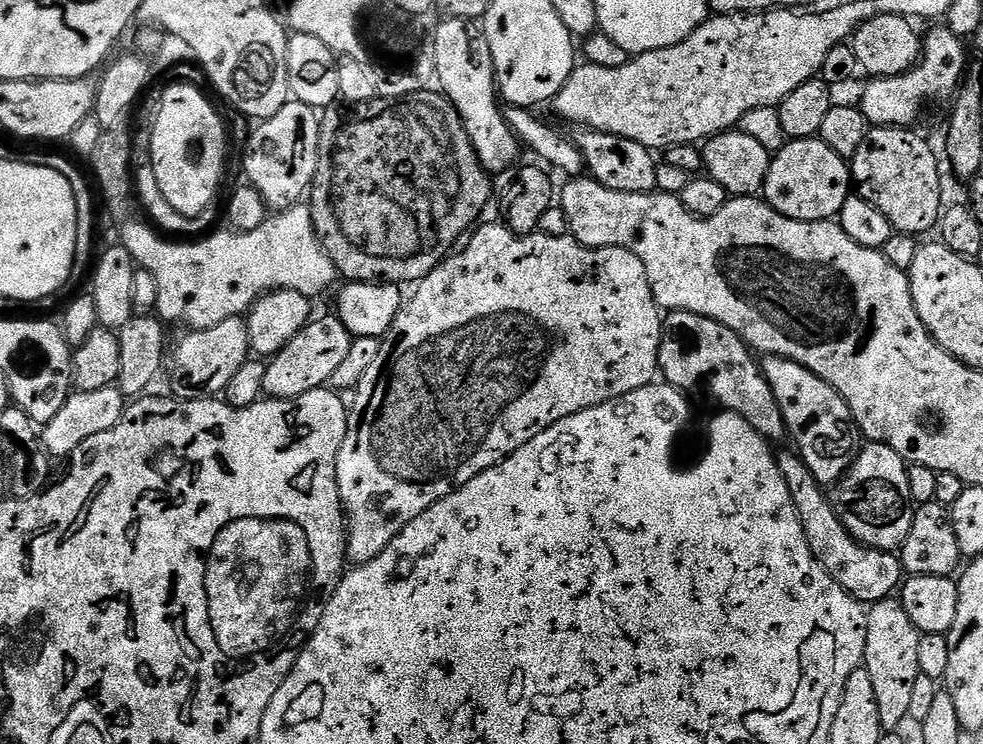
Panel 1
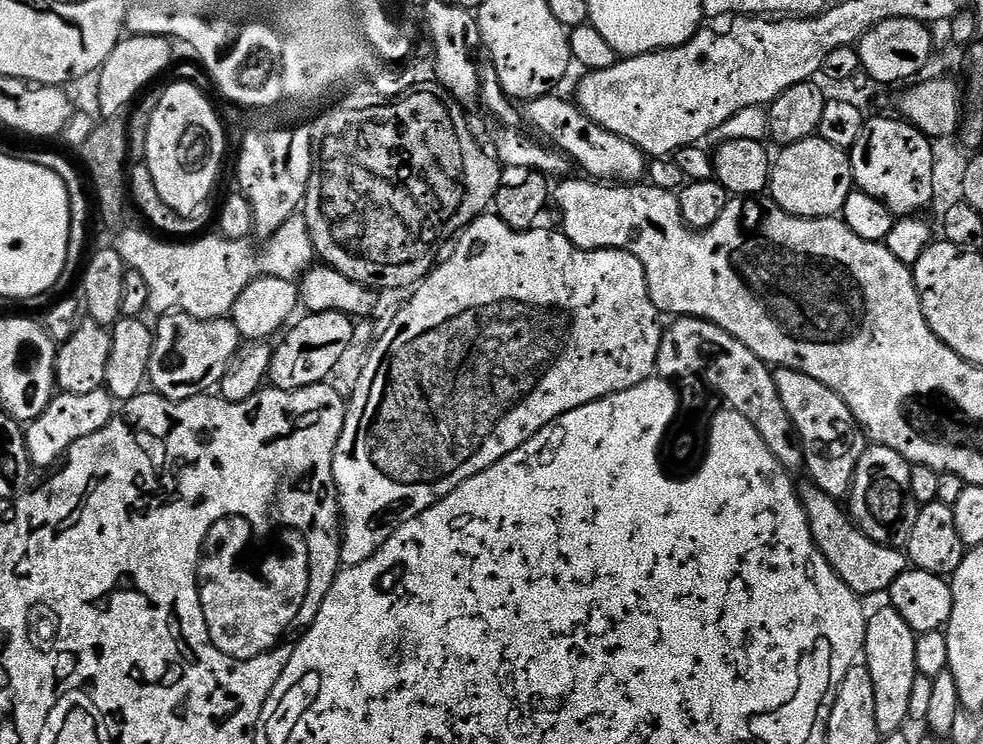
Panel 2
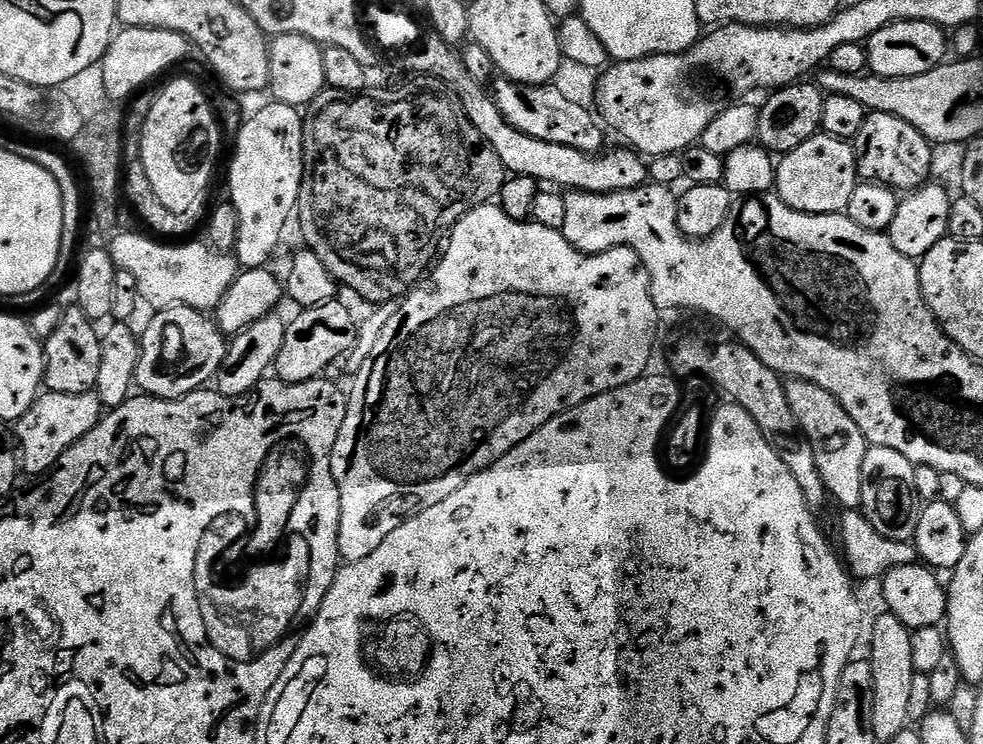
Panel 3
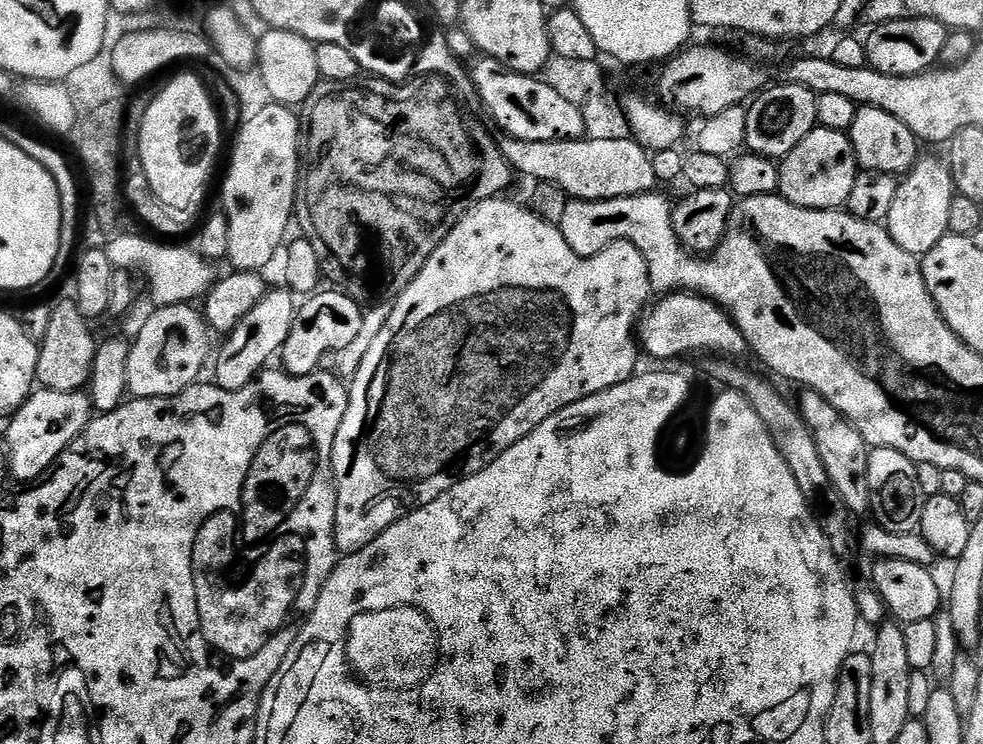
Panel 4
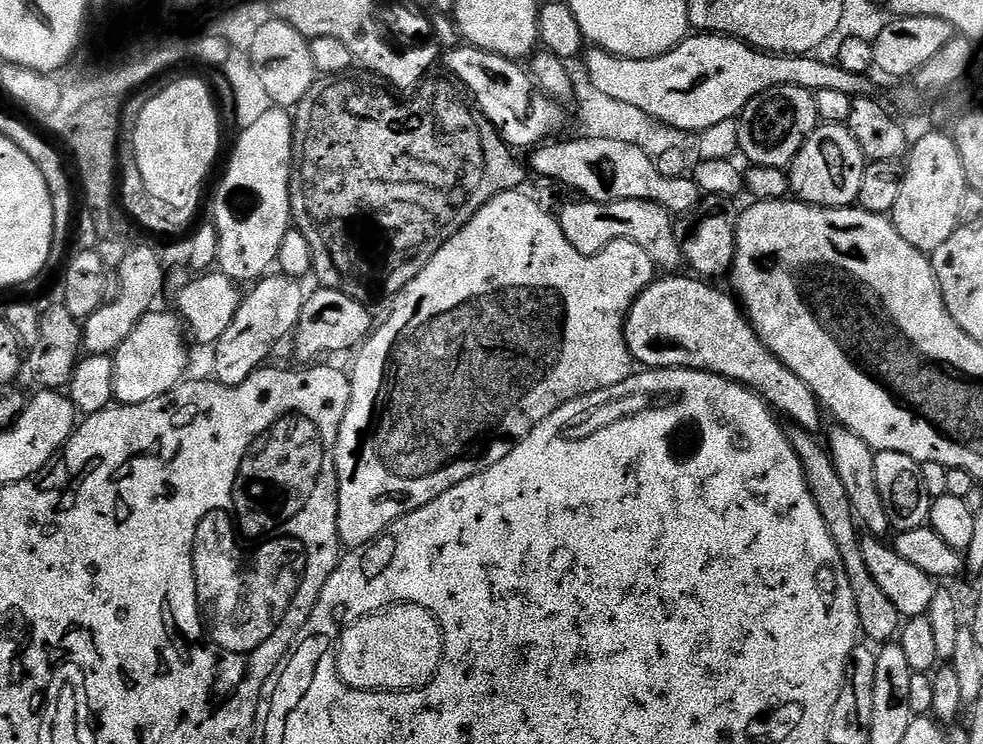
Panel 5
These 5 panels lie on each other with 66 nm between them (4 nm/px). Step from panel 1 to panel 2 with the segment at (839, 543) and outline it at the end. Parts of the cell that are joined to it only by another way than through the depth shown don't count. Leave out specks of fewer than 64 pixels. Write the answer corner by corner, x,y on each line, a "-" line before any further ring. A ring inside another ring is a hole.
815,482
800,484
798,491
804,513
810,526
810,534
818,546
818,550
830,562
830,566
854,590
857,596
867,598
887,593
888,589
903,572
908,571
908,554
904,548
894,548
891,544
879,544
870,538
852,521
845,505
839,499
826,494

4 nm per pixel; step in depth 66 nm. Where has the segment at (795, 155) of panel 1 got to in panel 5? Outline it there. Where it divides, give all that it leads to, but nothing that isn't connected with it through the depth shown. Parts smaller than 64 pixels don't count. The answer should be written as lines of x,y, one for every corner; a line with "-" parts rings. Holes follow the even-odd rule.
821,123
791,162
788,172
791,195
805,204
814,204
817,208
851,208
859,201
865,167
864,151
862,146
858,146
858,138
854,138
851,130
843,124

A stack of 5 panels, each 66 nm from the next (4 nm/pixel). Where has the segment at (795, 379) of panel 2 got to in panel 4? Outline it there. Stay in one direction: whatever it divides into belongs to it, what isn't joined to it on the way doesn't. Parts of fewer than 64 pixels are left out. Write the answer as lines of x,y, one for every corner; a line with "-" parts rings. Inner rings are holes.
808,390
798,400
800,415
812,429
814,442
818,442
818,454
822,454
822,464
830,478
833,489
842,494
846,506
853,514
867,513
872,506
870,482
868,481
868,454
870,446
841,412
817,392

